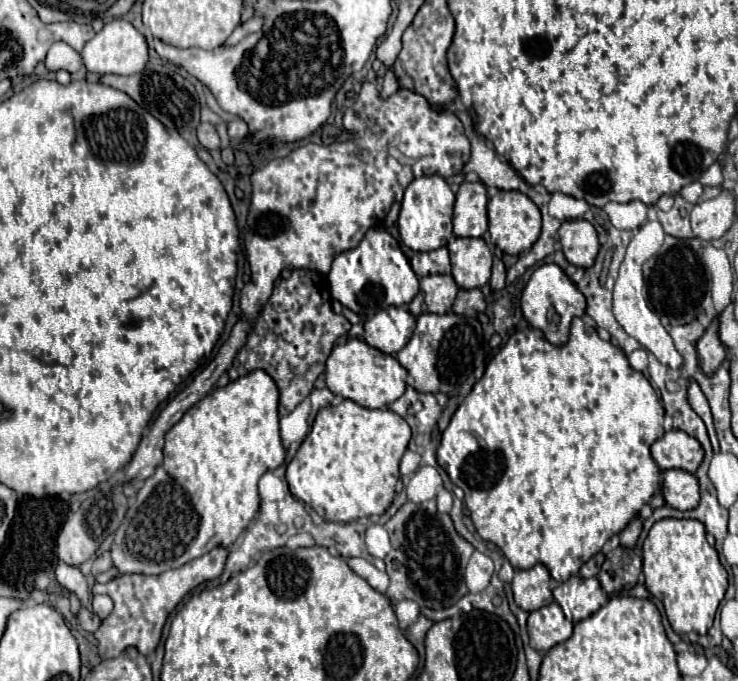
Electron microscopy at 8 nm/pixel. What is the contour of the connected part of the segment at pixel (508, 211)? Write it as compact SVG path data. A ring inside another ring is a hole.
M498 191L488 201L488 231L492 235L492 243L500 247L508 255L518 255L534 245L540 235L540 211L536 203L520 191Z

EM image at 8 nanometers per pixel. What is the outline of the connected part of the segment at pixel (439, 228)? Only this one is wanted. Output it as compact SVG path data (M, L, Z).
M428 175L414 179L406 191L400 205L398 217L398 231L402 243L412 251L434 251L438 247L448 245L452 235L452 209L454 209L454 193L450 191L448 183L440 175Z

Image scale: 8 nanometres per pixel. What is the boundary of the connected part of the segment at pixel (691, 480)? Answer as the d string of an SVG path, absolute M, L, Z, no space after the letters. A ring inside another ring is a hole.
M670 469L664 475L662 493L664 493L666 503L670 507L674 507L674 509L680 509L680 511L694 509L698 505L698 501L700 501L698 479L688 471Z

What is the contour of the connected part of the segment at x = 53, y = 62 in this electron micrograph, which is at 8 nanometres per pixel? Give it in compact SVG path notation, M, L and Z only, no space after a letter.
M54 43L46 55L46 69L58 71L66 69L70 73L76 73L82 67L82 57L78 51L74 51L68 43Z

